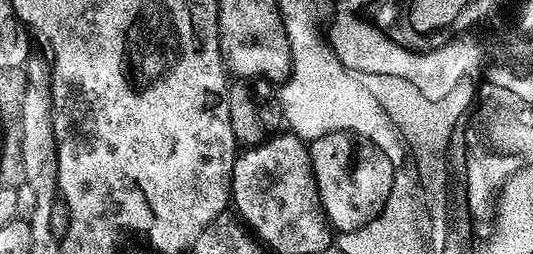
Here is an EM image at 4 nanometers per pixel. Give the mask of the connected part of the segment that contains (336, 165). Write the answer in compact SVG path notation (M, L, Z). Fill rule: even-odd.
M335 132L322 134L322 138L311 141L310 151L320 204L329 225L337 233L358 230L382 214L398 172L390 158L374 142L351 132Z

